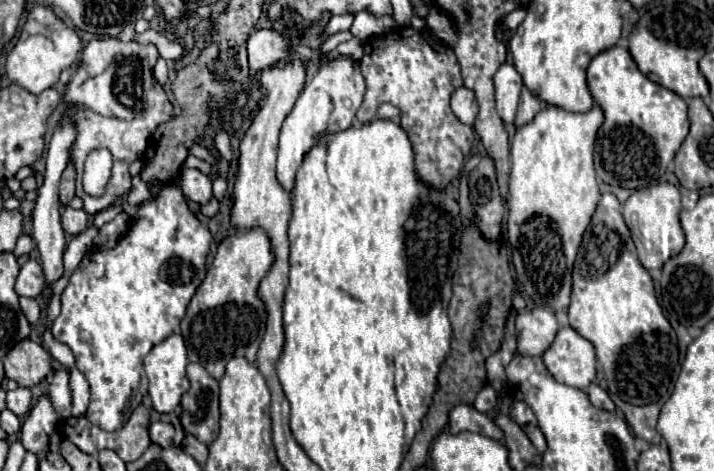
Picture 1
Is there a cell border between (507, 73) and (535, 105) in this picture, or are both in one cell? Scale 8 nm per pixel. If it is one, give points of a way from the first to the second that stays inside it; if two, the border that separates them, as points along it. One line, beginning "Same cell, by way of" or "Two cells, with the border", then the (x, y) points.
Two cells, with the border (513, 127), (516, 111), (521, 97), (521, 92), (524, 87)

